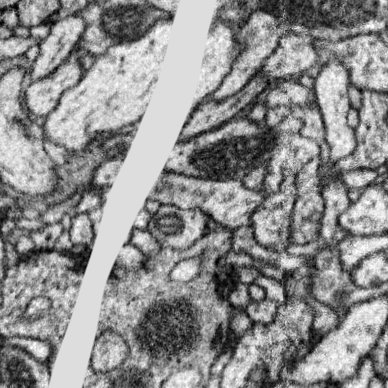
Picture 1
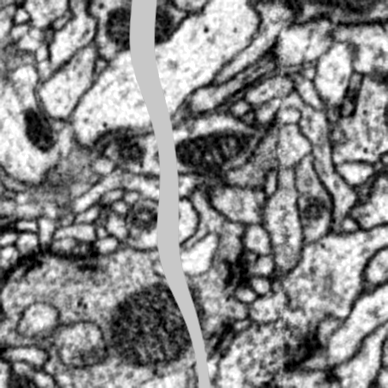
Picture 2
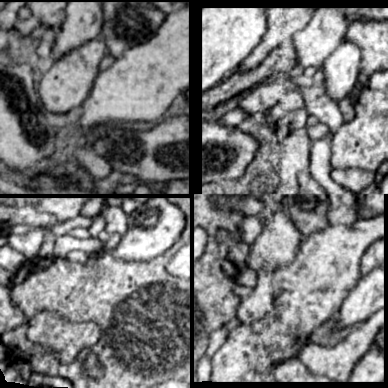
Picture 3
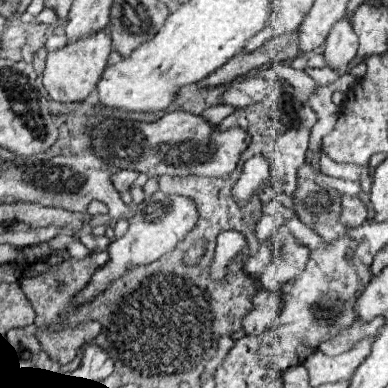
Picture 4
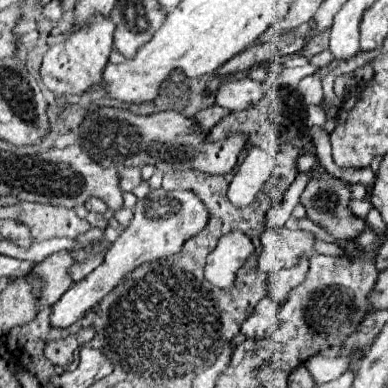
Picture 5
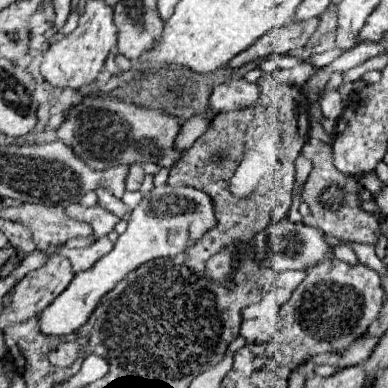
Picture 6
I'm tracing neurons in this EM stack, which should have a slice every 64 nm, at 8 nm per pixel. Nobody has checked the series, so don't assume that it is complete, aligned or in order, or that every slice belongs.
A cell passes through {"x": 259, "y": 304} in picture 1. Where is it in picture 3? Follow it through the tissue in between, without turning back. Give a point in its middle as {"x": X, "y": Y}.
{"x": 252, "y": 310}

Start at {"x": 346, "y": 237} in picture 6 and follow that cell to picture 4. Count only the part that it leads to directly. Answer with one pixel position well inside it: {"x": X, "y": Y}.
{"x": 321, "y": 209}

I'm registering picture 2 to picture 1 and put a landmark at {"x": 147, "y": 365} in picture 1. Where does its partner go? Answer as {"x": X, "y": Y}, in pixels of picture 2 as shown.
{"x": 132, "y": 363}

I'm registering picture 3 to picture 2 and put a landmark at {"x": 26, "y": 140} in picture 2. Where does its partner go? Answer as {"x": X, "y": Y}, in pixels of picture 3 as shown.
{"x": 24, "y": 142}

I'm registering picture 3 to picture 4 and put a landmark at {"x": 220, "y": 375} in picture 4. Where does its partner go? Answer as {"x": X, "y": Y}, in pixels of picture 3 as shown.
{"x": 215, "y": 369}

